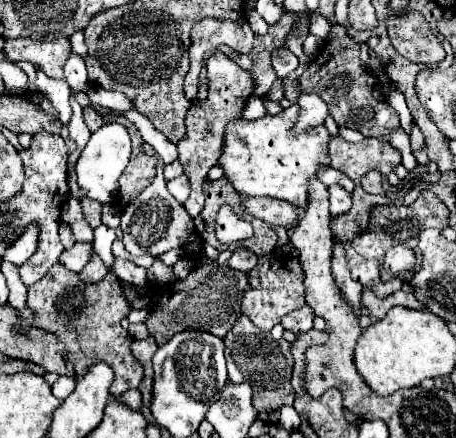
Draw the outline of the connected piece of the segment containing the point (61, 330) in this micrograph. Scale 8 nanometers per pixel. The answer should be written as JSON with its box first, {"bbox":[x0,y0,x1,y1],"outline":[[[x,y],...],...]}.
{"bbox":[27,264,143,396],"outline":[[[55,264],[37,284],[29,286],[27,304],[35,312],[35,326],[55,334],[65,344],[67,358],[75,366],[77,378],[83,378],[91,364],[105,362],[115,374],[111,384],[113,396],[139,386],[143,378],[143,366],[131,354],[129,346],[133,338],[121,328],[121,320],[129,314],[131,306],[127,304],[115,274],[109,272],[97,284],[87,284],[77,272]]]}

